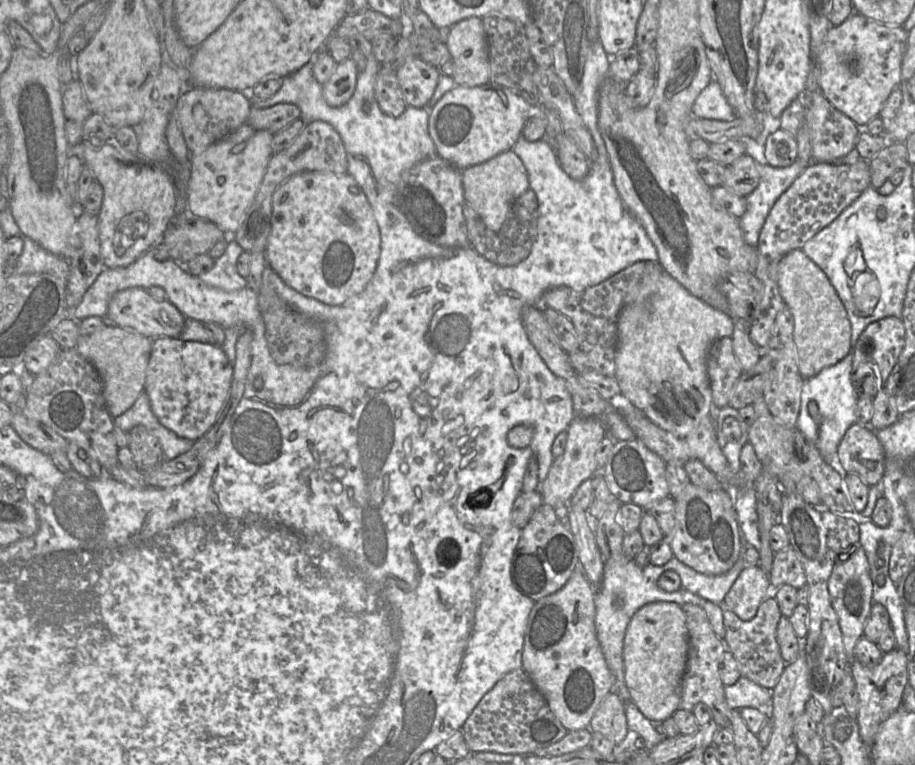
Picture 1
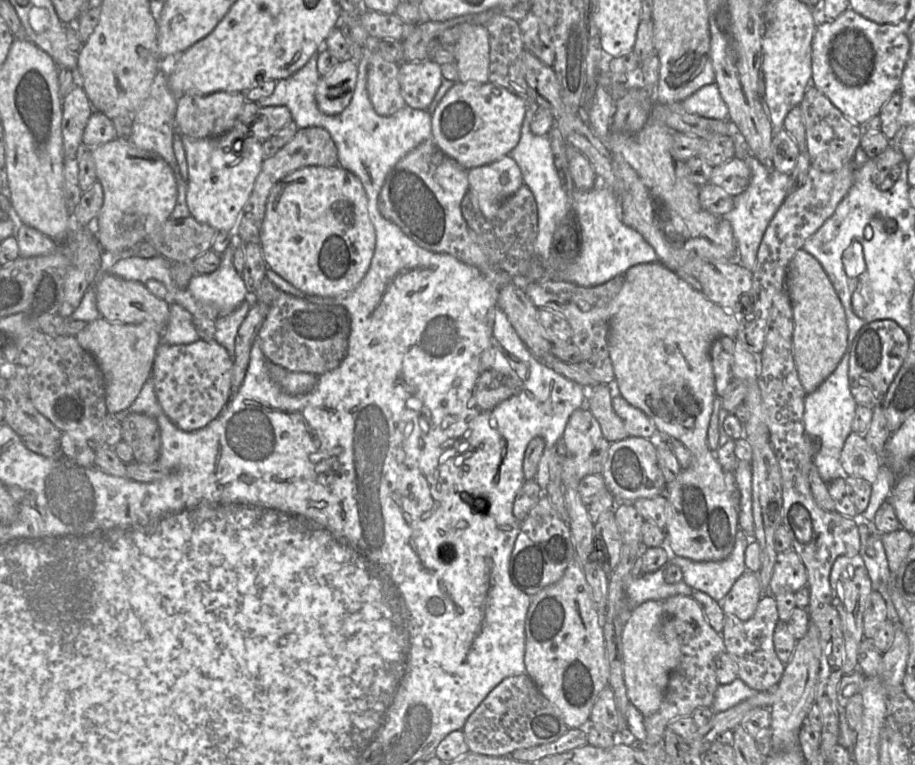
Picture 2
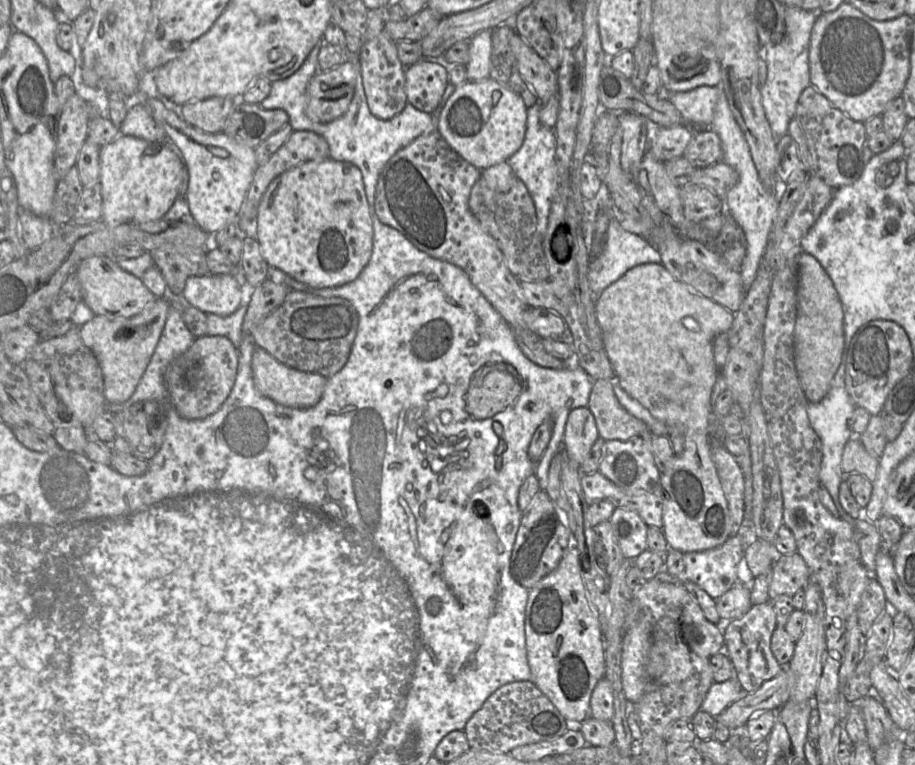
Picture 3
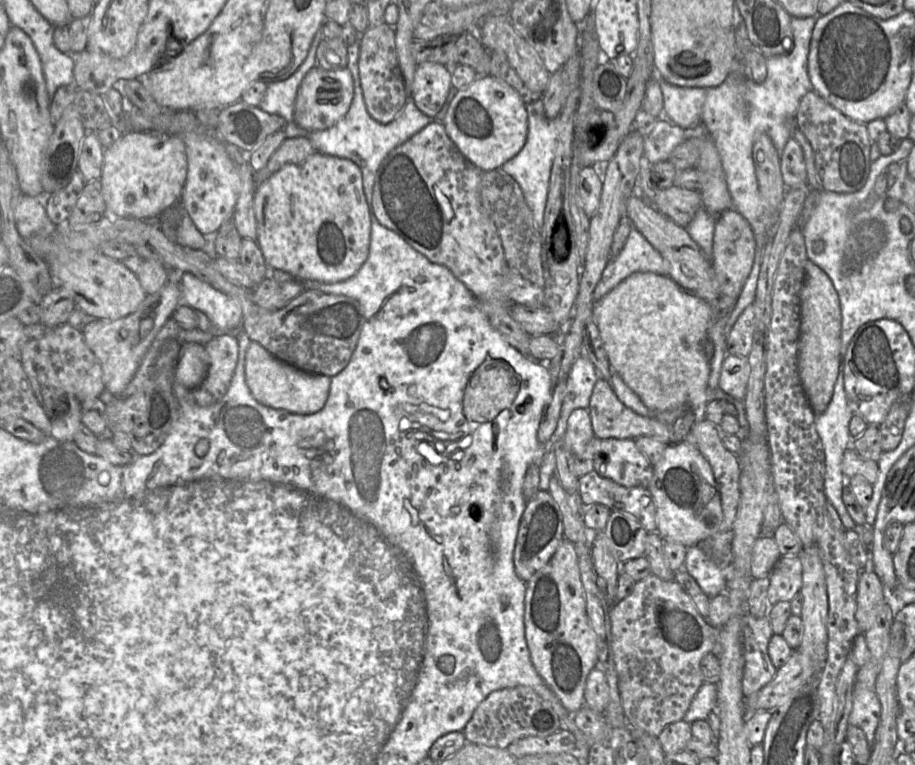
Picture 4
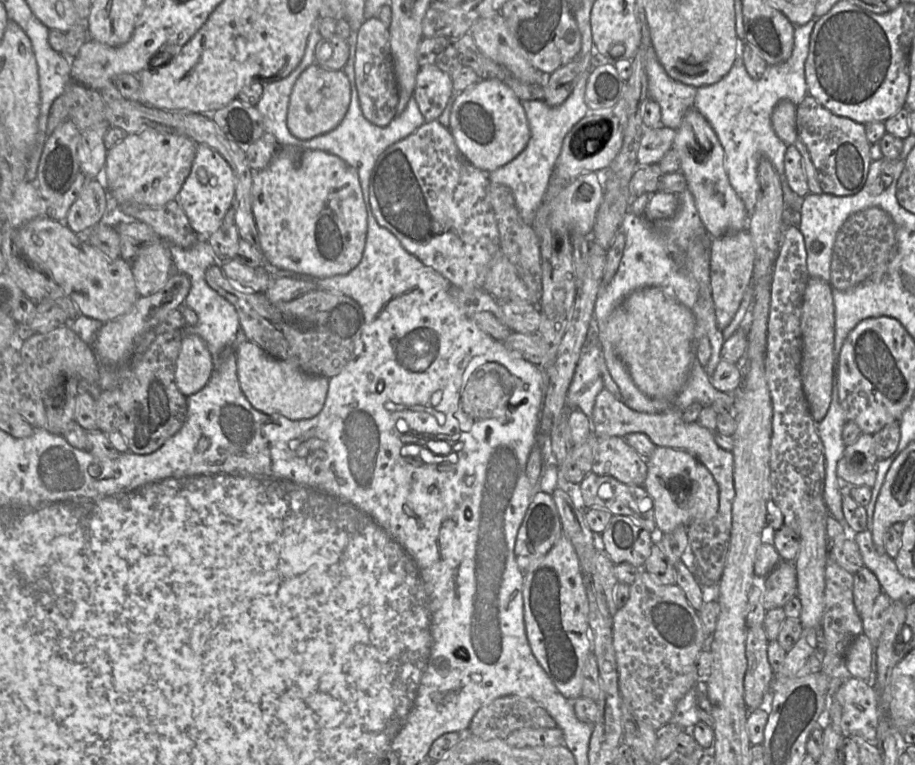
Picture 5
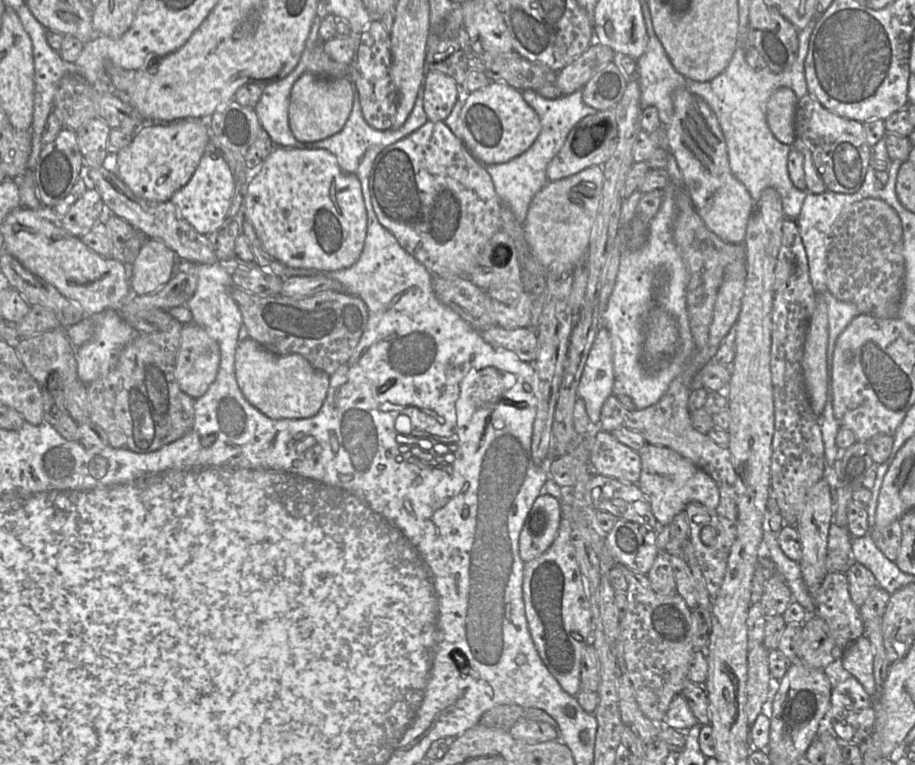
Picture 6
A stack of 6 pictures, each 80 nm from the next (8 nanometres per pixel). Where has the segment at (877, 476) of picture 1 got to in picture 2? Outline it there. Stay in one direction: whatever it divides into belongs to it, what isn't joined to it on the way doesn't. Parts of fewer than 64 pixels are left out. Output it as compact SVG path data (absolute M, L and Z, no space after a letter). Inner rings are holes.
M851 432L840 454L840 464L848 475L855 475L872 484L883 464L881 455L865 440L863 434Z

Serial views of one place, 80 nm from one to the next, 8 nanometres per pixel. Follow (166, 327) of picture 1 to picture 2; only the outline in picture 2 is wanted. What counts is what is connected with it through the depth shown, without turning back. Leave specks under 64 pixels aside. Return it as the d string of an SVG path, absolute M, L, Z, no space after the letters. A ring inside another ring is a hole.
M103 272L95 283L97 309L104 319L109 322L122 324L141 324L144 322L155 323L157 326L166 327L170 305L165 299L154 296L145 284L133 280L125 280L109 273Z

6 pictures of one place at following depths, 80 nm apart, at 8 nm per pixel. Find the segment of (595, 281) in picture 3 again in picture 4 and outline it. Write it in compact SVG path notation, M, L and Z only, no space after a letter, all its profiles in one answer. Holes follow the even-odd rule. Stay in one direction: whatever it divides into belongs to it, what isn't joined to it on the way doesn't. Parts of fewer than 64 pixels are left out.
M633 227L621 252L610 258L593 292L594 303L635 272L652 272L669 276L668 263Z

